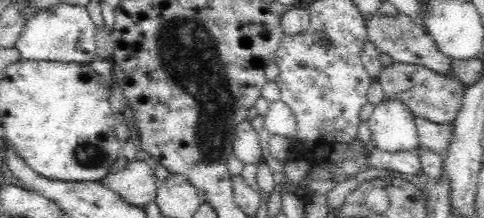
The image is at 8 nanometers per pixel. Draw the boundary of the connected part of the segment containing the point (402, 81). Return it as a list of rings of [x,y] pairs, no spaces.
[[[397,62],[383,68],[378,82],[383,90],[383,100],[399,101],[414,117],[439,124],[452,123],[459,115],[468,88],[466,83],[451,74],[437,73],[424,65]]]

